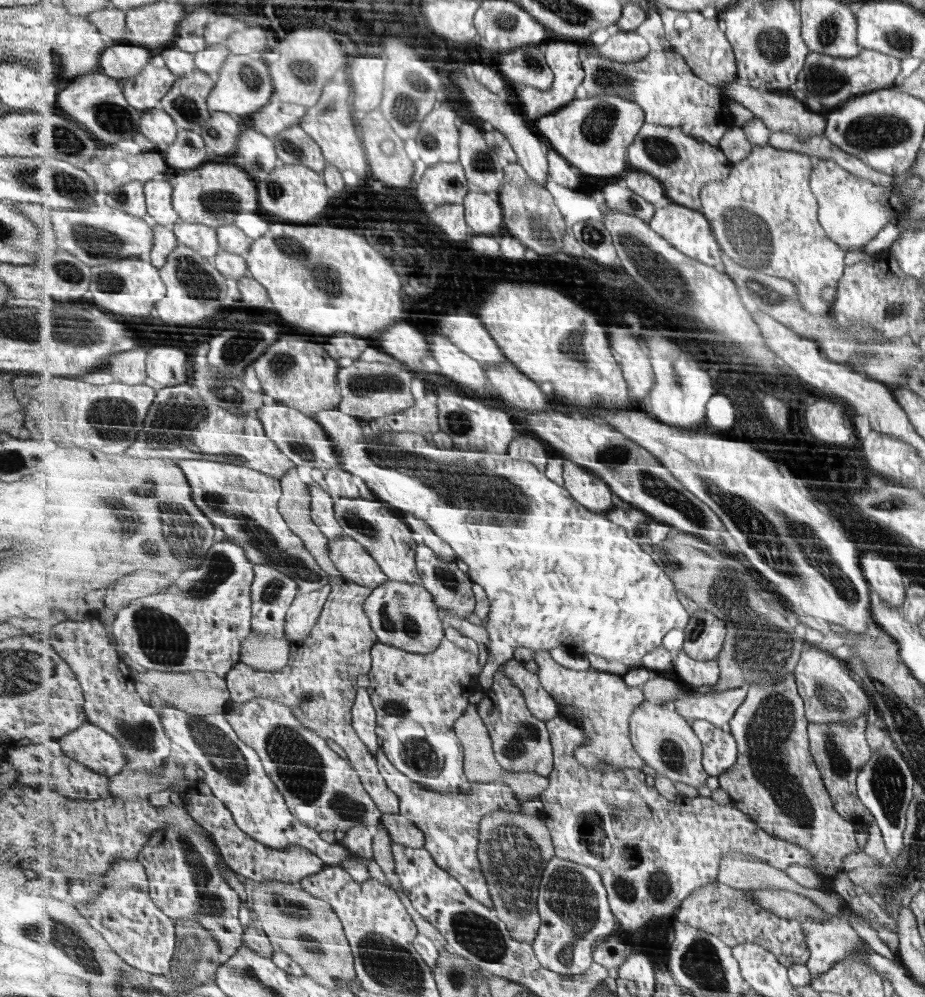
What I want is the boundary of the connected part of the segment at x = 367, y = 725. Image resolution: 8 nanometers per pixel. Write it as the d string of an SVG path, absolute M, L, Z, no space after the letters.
M358 688L352 713L353 726L377 758L377 751L381 750L380 738L377 734L378 716L368 688Z

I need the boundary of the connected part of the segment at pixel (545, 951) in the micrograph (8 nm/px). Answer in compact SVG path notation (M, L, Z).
M553 857L545 869L543 880L540 886L540 895L538 896L538 910L541 915L541 928L539 935L533 944L536 950L536 956L540 958L544 968L557 972L562 976L579 976L591 972L594 963L594 952L596 945L607 940L621 925L615 918L610 902L608 901L608 892L603 884L603 875L594 868L580 865L561 857Z

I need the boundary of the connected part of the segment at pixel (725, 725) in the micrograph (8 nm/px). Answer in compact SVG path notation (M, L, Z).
M745 686L701 695L693 692L681 695L679 699L671 699L665 705L679 712L690 723L693 720L707 720L715 727L729 731L731 719L746 701L747 693Z

